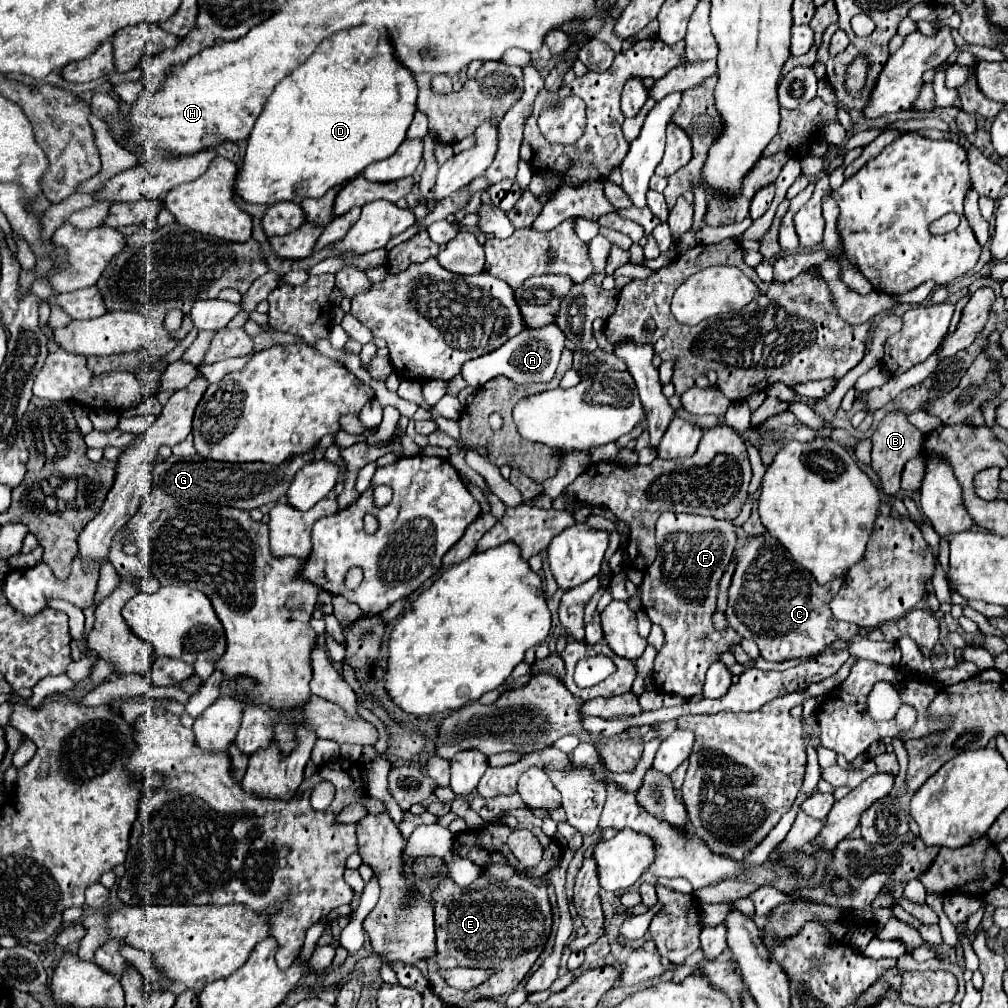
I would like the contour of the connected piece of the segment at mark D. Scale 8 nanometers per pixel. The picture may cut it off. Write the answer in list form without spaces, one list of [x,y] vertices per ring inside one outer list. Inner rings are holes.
[[[367,24],[341,30],[325,38],[309,60],[281,80],[269,96],[249,136],[243,170],[237,174],[235,190],[239,190],[243,200],[267,206],[285,200],[301,204],[303,198],[319,198],[329,188],[363,172],[369,164],[391,156],[405,140],[415,110],[417,82],[407,68],[397,64],[389,34],[381,30],[373,36],[373,28]]]

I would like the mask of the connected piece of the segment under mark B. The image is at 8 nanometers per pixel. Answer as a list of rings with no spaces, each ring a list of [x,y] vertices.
[[[891,410],[879,422],[879,426],[877,426],[877,430],[875,430],[875,434],[873,434],[871,440],[873,440],[873,454],[871,454],[873,460],[871,460],[871,466],[873,466],[873,470],[881,478],[883,492],[889,494],[889,496],[893,496],[893,494],[899,492],[901,472],[903,472],[905,462],[923,454],[925,434],[909,422],[909,414],[905,410]]]

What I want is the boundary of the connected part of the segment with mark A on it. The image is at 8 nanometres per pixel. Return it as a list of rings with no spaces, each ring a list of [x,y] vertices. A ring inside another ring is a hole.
[[[549,324],[545,328],[533,328],[517,334],[515,338],[507,340],[501,348],[479,356],[475,360],[467,360],[461,366],[461,376],[471,388],[481,388],[487,380],[495,376],[507,376],[515,384],[529,384],[529,382],[549,382],[557,370],[561,350],[565,346],[565,334],[557,324]]]

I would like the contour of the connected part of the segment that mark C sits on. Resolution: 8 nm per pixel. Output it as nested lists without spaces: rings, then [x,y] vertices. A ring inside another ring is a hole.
[[[765,532],[759,536],[737,538],[733,560],[737,566],[729,586],[729,604],[725,610],[727,626],[741,638],[755,640],[765,660],[807,660],[821,654],[831,642],[853,640],[859,634],[855,624],[837,620],[829,608],[829,602],[839,592],[843,578],[837,578],[825,586],[817,584],[813,574],[797,566],[773,534]]]

